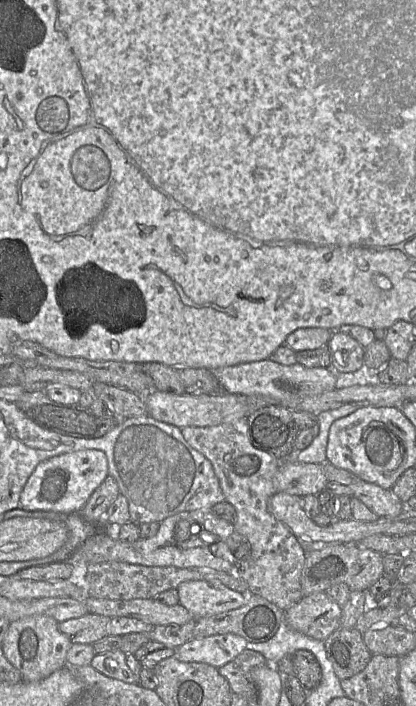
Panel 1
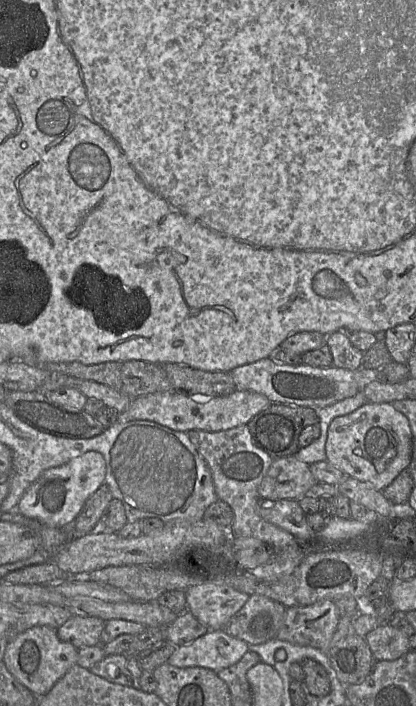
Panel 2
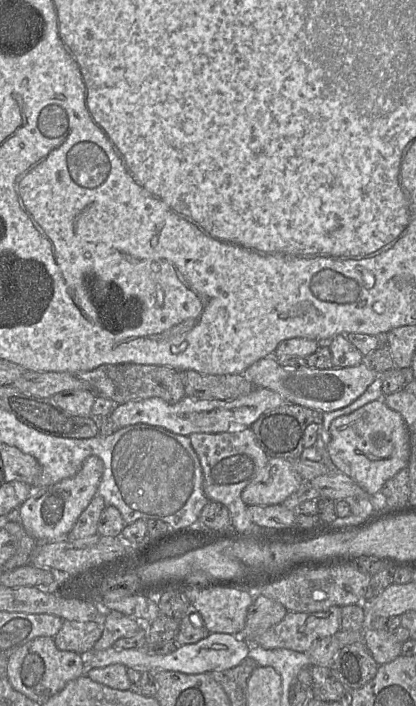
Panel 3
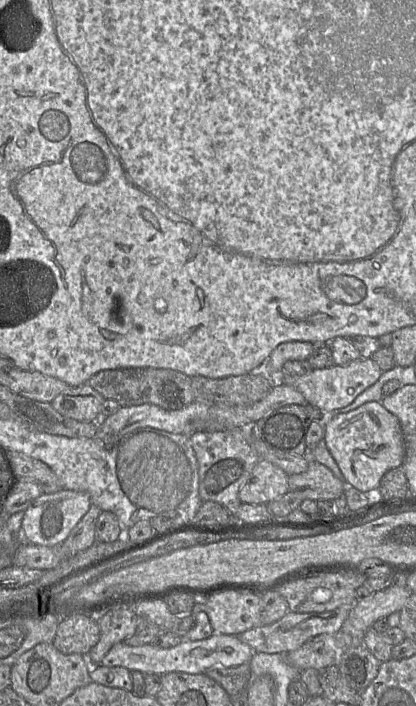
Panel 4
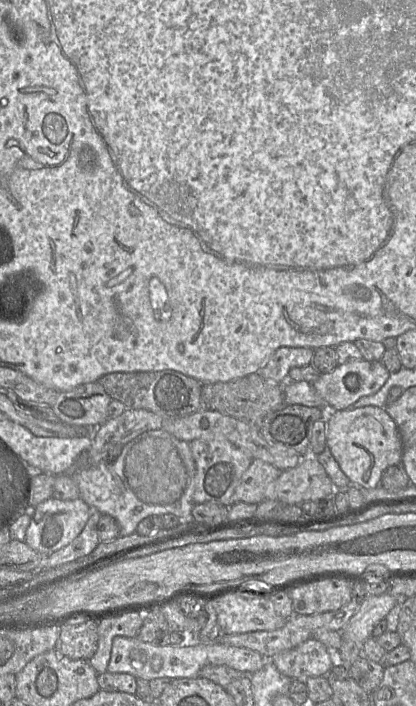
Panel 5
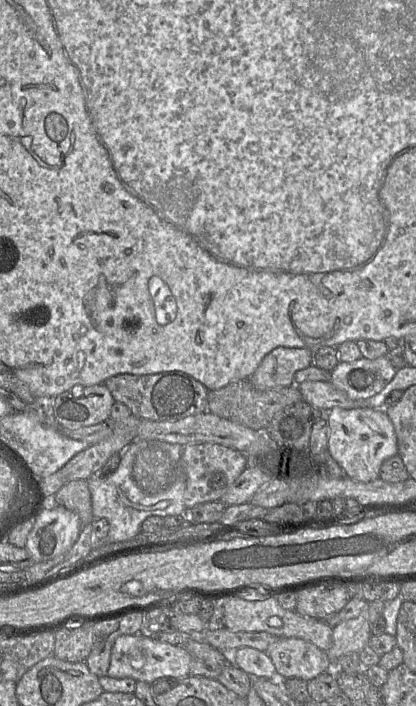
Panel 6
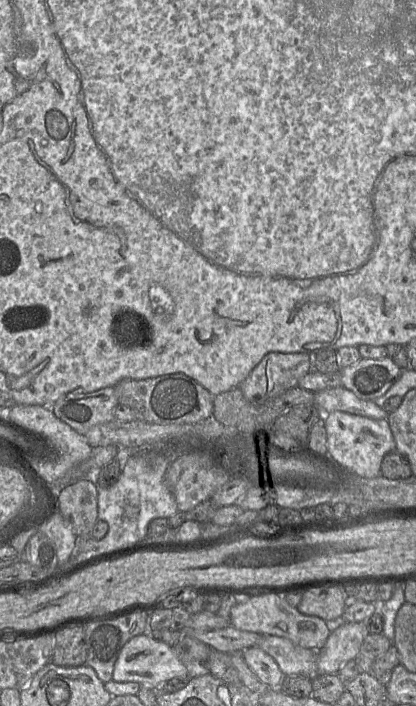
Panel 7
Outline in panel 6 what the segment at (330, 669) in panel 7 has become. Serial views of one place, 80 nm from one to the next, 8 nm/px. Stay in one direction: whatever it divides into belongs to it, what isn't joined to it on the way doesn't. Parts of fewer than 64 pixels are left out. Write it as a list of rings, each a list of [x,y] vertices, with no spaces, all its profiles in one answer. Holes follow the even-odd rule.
[[[371,602],[358,617],[340,622],[333,627],[333,641],[327,651],[332,668],[337,661],[349,653],[360,653],[371,637],[371,624],[382,614],[385,602]]]

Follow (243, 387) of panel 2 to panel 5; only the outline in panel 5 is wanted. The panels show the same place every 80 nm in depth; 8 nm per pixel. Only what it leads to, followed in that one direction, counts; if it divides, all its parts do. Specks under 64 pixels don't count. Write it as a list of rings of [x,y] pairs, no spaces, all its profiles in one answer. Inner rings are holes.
[[[362,358],[337,365],[333,371],[321,374],[312,386],[324,400],[325,405],[339,411],[347,409],[362,397],[378,392],[389,376],[390,372],[380,361],[368,361]]]

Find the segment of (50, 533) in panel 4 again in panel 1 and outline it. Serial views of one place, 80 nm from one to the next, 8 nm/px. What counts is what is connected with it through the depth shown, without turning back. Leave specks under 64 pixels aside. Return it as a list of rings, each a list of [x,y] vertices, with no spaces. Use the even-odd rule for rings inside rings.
[[[80,450],[52,457],[39,463],[27,480],[19,500],[19,509],[80,513],[92,493],[108,476],[108,460],[103,451]]]

